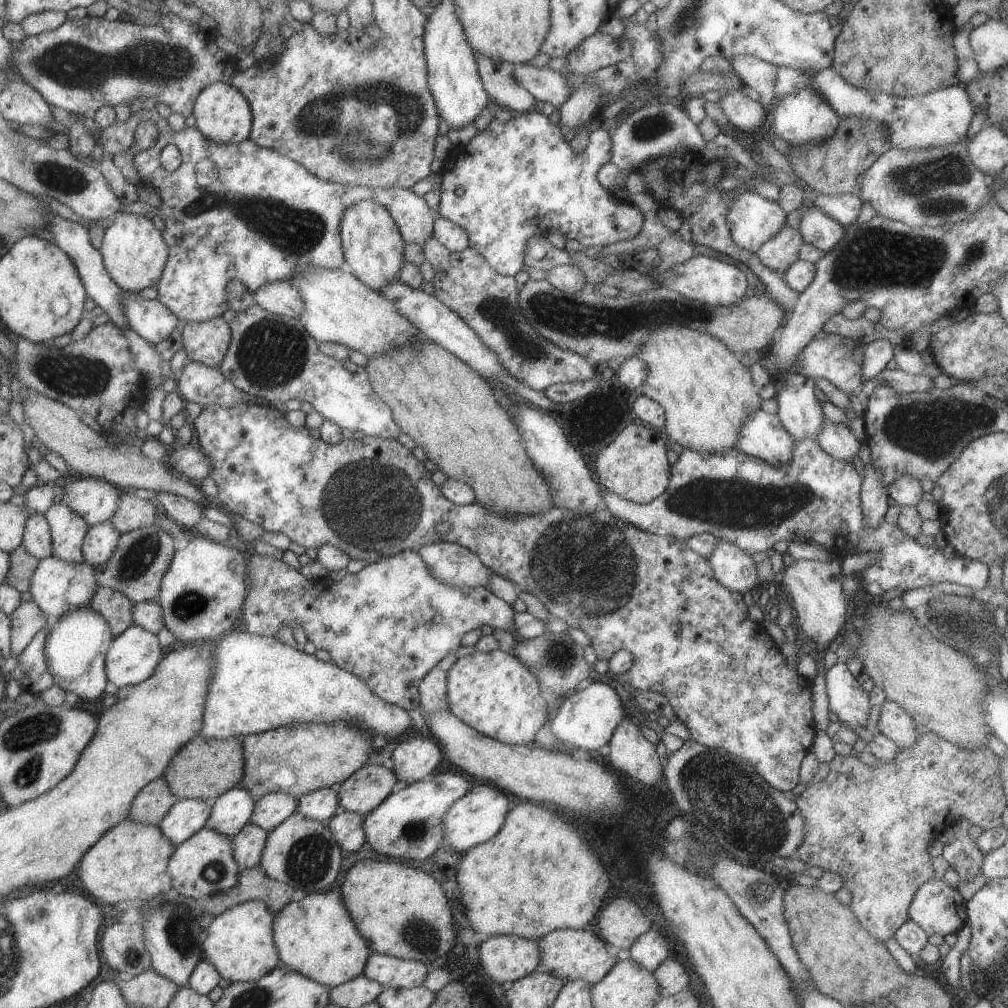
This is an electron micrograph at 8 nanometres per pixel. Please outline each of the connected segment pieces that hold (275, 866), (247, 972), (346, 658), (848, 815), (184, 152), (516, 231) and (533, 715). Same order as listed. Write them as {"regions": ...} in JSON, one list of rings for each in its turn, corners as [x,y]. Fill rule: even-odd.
{"regions":[[[[295,812],[269,832],[259,866],[273,880],[289,884],[295,890],[301,888],[305,890],[305,894],[315,894],[323,892],[325,886],[329,886],[337,878],[343,856],[345,852],[337,844],[327,822],[317,822]]],[[[243,902],[215,916],[203,940],[203,958],[215,966],[221,978],[233,982],[255,982],[275,970],[281,960],[273,942],[273,912],[265,902]]],[[[407,548],[407,550],[401,550],[401,552],[395,554],[395,556],[383,558],[383,560],[379,560],[379,562],[365,564],[359,572],[355,572],[355,574],[345,574],[345,576],[343,576],[341,580],[337,580],[337,582],[311,582],[311,580],[307,580],[301,572],[293,570],[291,566],[287,566],[283,560],[275,560],[275,558],[271,558],[271,556],[259,556],[259,554],[255,554],[255,552],[249,552],[249,554],[245,556],[245,560],[247,560],[247,598],[245,598],[245,602],[243,602],[243,612],[241,612],[241,616],[243,616],[243,626],[245,626],[245,632],[247,632],[247,634],[265,636],[265,638],[275,638],[277,632],[279,632],[283,626],[287,626],[287,628],[291,628],[291,630],[293,630],[295,626],[301,626],[301,630],[303,630],[305,636],[307,636],[307,642],[315,644],[315,648],[319,648],[319,650],[327,650],[329,656],[331,656],[331,660],[333,660],[333,664],[335,664],[337,668],[341,668],[341,670],[345,670],[345,672],[349,672],[349,674],[355,674],[371,692],[375,692],[375,694],[377,694],[379,698],[383,698],[385,702],[391,702],[391,704],[395,704],[395,706],[401,706],[405,712],[409,712],[411,708],[419,708],[419,684],[421,684],[423,676],[425,676],[427,672],[431,672],[431,670],[435,668],[435,664],[437,664],[441,658],[445,658],[445,656],[449,656],[449,654],[455,654],[455,652],[459,650],[459,642],[461,642],[463,634],[467,634],[467,632],[471,632],[471,630],[475,630],[475,628],[491,626],[493,630],[503,630],[503,632],[511,634],[517,642],[525,640],[523,636],[517,636],[517,630],[515,630],[515,612],[513,612],[513,608],[511,608],[509,604],[505,604],[503,600],[495,598],[495,596],[493,596],[487,588],[483,588],[483,586],[455,586],[455,584],[439,582],[439,580],[429,572],[429,568],[427,568],[427,564],[421,560],[419,552],[413,552],[413,550],[409,550],[409,548]]],[[[927,730],[917,734],[911,746],[897,746],[897,754],[891,760],[861,764],[857,758],[833,756],[827,776],[815,784],[807,784],[795,804],[805,820],[803,842],[795,850],[795,858],[823,874],[837,874],[843,880],[843,888],[851,894],[849,910],[859,926],[871,938],[885,944],[895,938],[897,928],[909,920],[909,906],[917,888],[935,874],[929,866],[929,842],[937,840],[943,830],[961,820],[981,830],[999,826],[1007,800],[999,786],[997,758],[991,750],[983,744],[963,748]]],[[[139,108],[137,112],[129,112],[125,122],[119,122],[117,118],[107,128],[99,130],[99,144],[111,160],[119,154],[127,154],[133,144],[133,132],[135,126],[141,120],[151,120],[157,124],[159,136],[157,142],[139,154],[133,154],[133,166],[139,172],[139,178],[145,186],[159,192],[161,204],[159,204],[159,216],[165,222],[163,240],[167,244],[169,256],[163,268],[163,274],[157,282],[157,300],[175,316],[179,322],[207,322],[211,318],[219,318],[221,312],[227,308],[225,304],[225,288],[231,280],[239,280],[249,294],[259,290],[265,284],[289,280],[293,272],[299,266],[315,266],[315,268],[331,268],[341,270],[345,268],[341,240],[339,240],[339,218],[345,206],[359,202],[359,200],[375,200],[381,206],[387,208],[391,214],[403,242],[421,242],[433,234],[433,222],[425,200],[421,196],[415,196],[411,190],[401,188],[361,188],[361,186],[341,186],[341,184],[329,184],[315,174],[309,174],[305,166],[289,160],[287,156],[257,146],[253,140],[243,140],[239,144],[217,144],[209,138],[205,138],[197,128],[183,126],[181,130],[173,130],[167,124],[167,118],[163,118],[157,108]],[[173,144],[179,150],[181,164],[177,170],[167,172],[159,164],[161,150]]],[[[515,112],[507,122],[491,120],[487,130],[475,132],[475,136],[465,144],[451,148],[451,154],[441,170],[441,200],[439,218],[455,222],[469,236],[469,248],[473,248],[485,264],[499,276],[515,276],[523,268],[523,246],[529,236],[545,236],[549,230],[561,232],[567,240],[579,242],[583,248],[595,244],[611,246],[633,238],[647,226],[647,218],[635,202],[615,198],[607,192],[599,180],[597,172],[601,166],[609,164],[609,134],[599,128],[589,134],[589,142],[583,150],[575,152],[565,140],[559,124],[551,124],[547,116],[537,112]],[[461,188],[463,194],[457,196],[455,190]]],[[[503,650],[467,654],[447,670],[449,712],[471,730],[511,746],[531,746],[533,736],[549,720],[535,674],[513,654]]]]}

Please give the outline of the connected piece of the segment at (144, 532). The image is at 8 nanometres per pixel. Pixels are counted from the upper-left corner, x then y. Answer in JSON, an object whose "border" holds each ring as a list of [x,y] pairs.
{"border":[[[157,524],[131,530],[127,534],[121,534],[115,554],[111,554],[111,558],[105,564],[95,566],[95,580],[99,588],[111,588],[115,592],[121,592],[133,604],[157,602],[163,574],[169,570],[173,556],[173,540]]]}

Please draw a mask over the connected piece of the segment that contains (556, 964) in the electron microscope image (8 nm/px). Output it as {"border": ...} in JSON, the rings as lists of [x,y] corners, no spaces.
{"border":[[[553,930],[545,938],[537,940],[537,944],[541,948],[541,970],[551,972],[565,984],[585,980],[595,986],[617,964],[617,958],[613,960],[607,954],[607,942],[603,942],[591,930]]]}

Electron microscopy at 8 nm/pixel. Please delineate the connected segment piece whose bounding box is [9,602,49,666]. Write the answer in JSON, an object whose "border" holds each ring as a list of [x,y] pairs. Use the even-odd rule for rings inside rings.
{"border":[[[21,602],[13,612],[11,612],[11,658],[9,666],[13,664],[13,658],[17,658],[27,644],[37,636],[41,628],[45,628],[47,614],[39,610],[35,602]]]}

